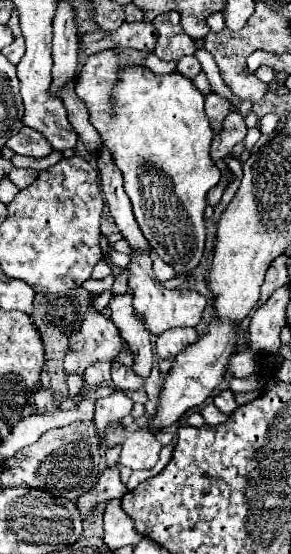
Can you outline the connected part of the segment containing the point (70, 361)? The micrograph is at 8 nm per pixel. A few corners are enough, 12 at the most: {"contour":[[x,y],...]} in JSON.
{"contour":[[91,305],[71,333],[63,359],[67,375],[115,361],[123,339],[103,311]]}

